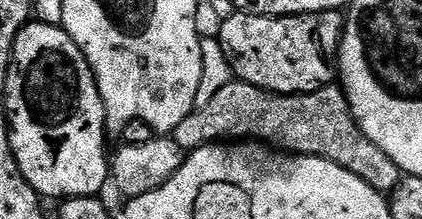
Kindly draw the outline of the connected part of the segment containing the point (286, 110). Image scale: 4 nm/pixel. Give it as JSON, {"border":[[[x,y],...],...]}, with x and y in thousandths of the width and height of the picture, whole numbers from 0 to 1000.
{"border":[[[550,370],[521,406],[495,479],[469,493],[410,603],[436,699],[531,644],[611,644],[694,708],[739,708],[789,735],[846,790],[884,863],[934,877],[950,831],[943,753],[922,735],[846,571],[810,393],[787,388],[720,434],[659,434],[609,388]]]}

